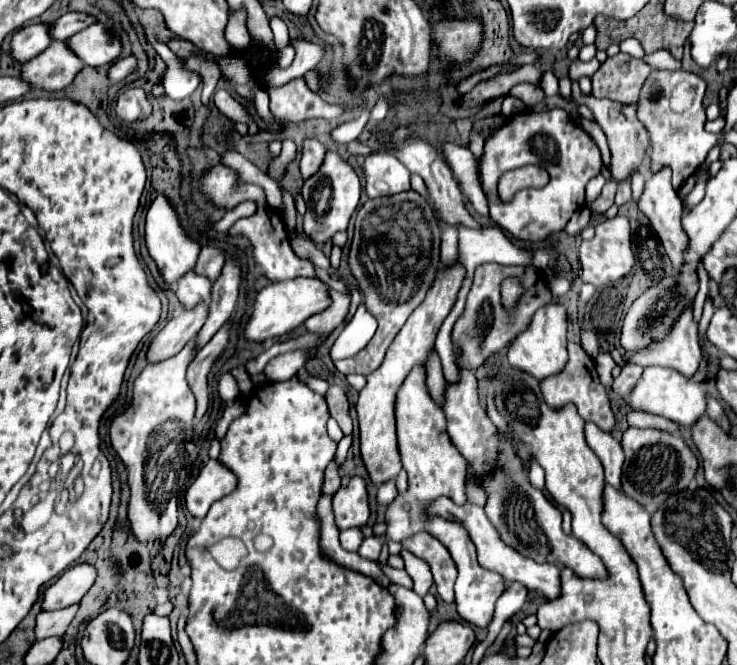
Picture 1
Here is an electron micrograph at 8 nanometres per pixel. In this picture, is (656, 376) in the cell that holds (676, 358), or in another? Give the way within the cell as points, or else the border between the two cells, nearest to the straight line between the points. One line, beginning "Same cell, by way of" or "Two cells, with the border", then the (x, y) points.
Two cells, with the border (645, 366), (664, 366), (679, 371), (682, 375), (688, 377), (695, 375), (697, 370), (699, 370), (701, 361), (701, 347), (698, 337), (699, 323)

